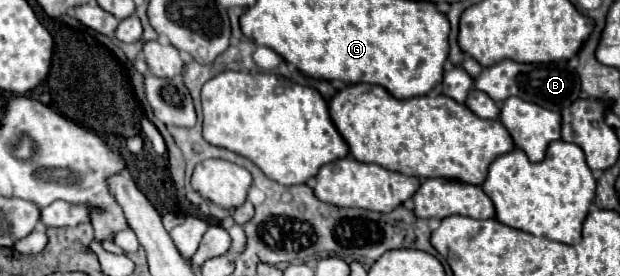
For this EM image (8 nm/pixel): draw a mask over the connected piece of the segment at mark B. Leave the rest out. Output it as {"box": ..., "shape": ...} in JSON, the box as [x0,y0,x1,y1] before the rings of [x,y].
{"box":[474,59,580,111],"shape":[[[504,59],[496,65],[486,67],[474,81],[478,91],[484,91],[490,95],[496,103],[502,103],[504,99],[516,95],[530,103],[540,103],[542,107],[548,107],[552,111],[562,111],[564,107],[572,105],[580,97],[580,79],[574,69],[570,69],[566,63],[548,63],[548,65],[526,65],[516,63],[510,59]]]}

